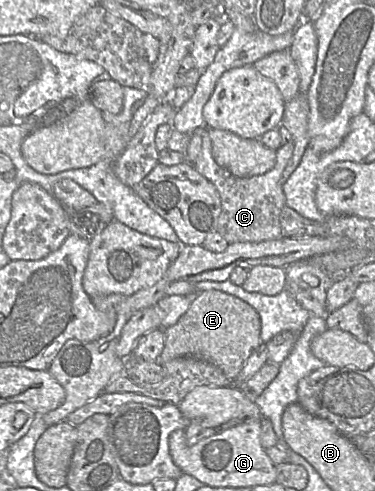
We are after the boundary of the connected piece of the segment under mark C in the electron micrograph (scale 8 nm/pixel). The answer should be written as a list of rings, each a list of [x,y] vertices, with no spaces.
[[[203,129],[201,150],[193,165],[218,191],[221,200],[221,212],[218,216],[216,231],[229,244],[235,242],[261,242],[283,238],[279,221],[281,210],[286,206],[282,173],[292,157],[293,150],[293,141],[282,143],[276,149],[276,163],[270,171],[253,177],[237,177],[219,166],[214,160],[212,142],[208,130]]]

